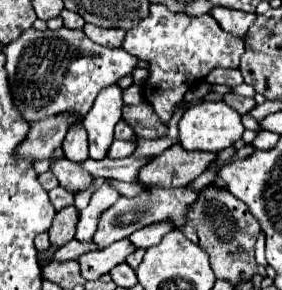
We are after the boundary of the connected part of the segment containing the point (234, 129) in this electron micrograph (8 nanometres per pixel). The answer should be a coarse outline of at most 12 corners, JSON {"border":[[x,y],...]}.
{"border":[[197,101],[179,121],[193,151],[231,147],[245,127],[223,101]]}

